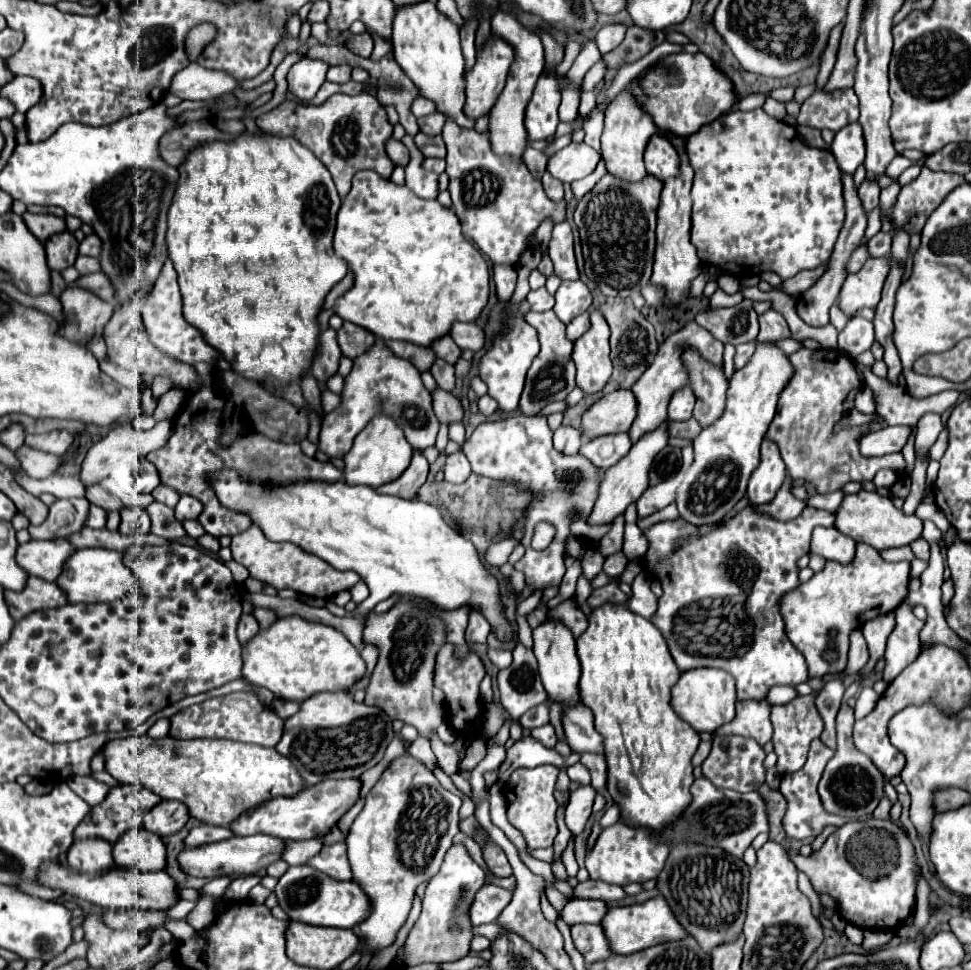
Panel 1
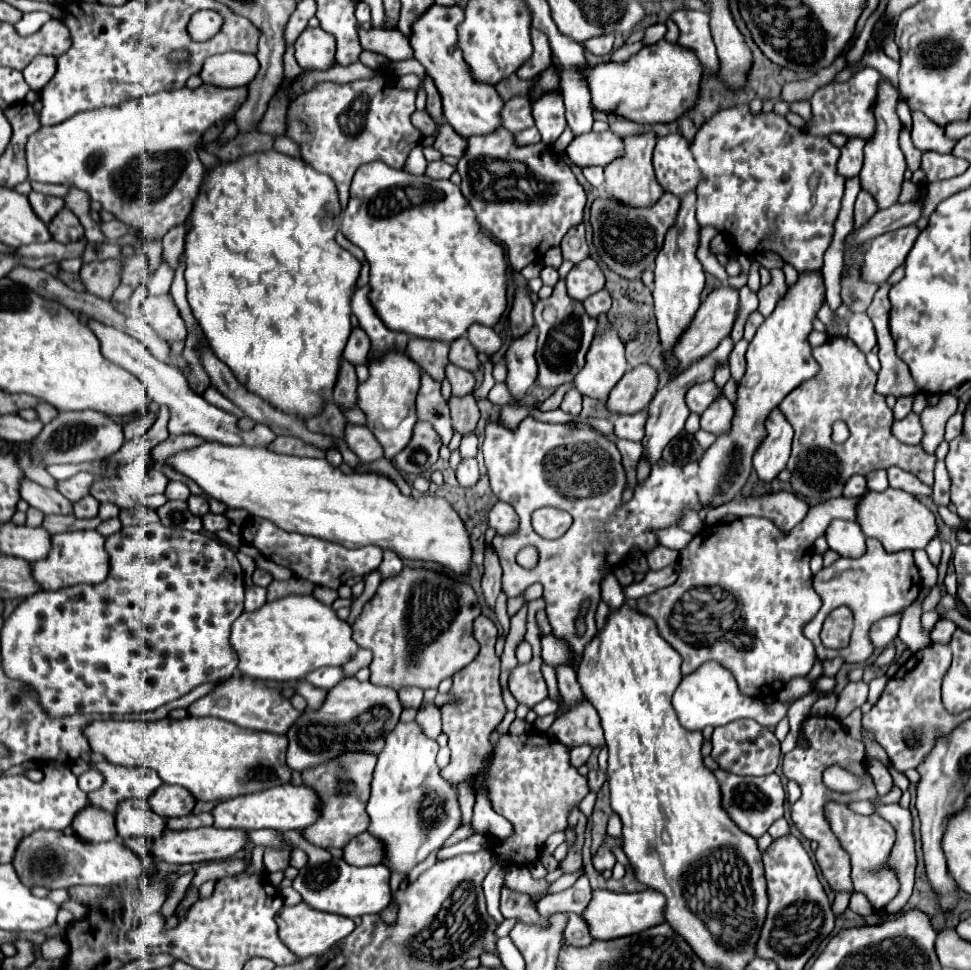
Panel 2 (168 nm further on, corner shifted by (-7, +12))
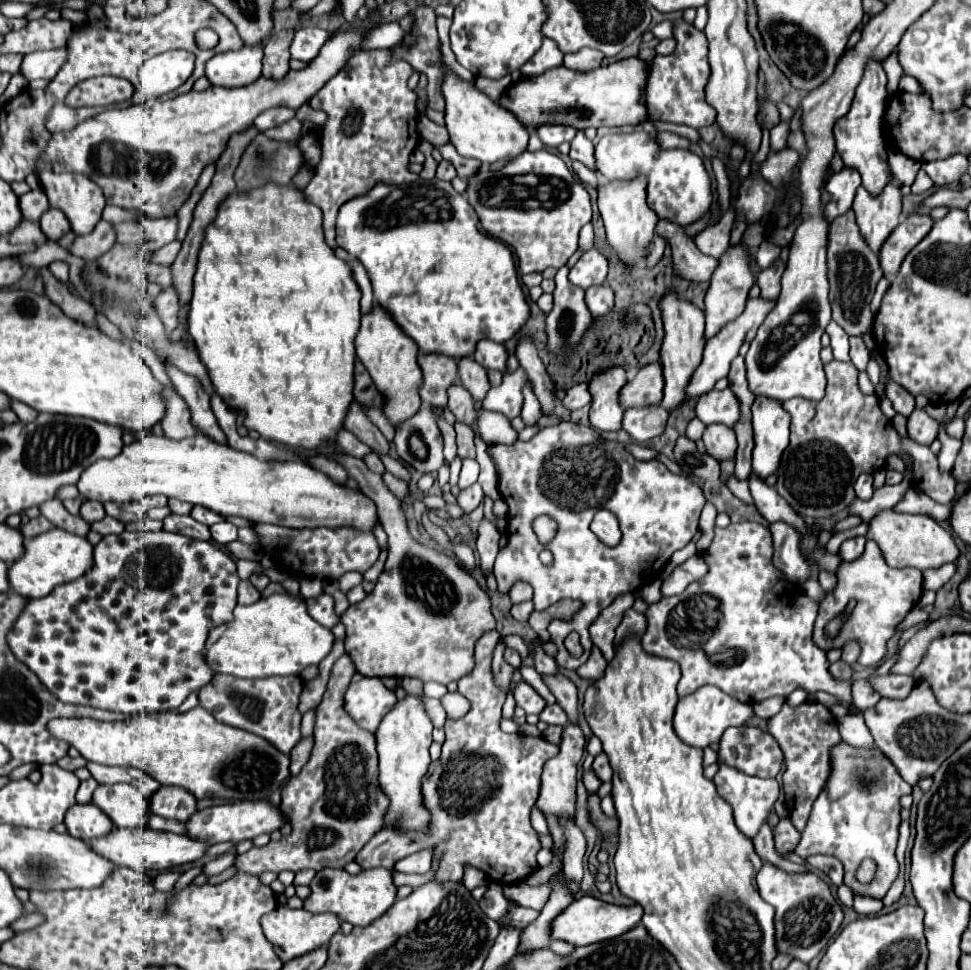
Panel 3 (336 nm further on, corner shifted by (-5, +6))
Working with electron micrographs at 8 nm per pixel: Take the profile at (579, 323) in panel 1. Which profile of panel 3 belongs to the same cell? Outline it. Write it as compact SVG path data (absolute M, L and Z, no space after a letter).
M592 286L586 290L586 306L594 318L604 316L614 306L614 292L610 286Z

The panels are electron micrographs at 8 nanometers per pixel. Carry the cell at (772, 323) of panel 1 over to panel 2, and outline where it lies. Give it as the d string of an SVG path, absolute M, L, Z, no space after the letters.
M774 268L774 270L770 270L770 274L772 274L770 284L766 284L758 290L758 298L760 298L760 308L758 310L764 318L768 318L772 314L774 306L778 304L780 296L784 296L784 290L786 290L784 272L780 268Z

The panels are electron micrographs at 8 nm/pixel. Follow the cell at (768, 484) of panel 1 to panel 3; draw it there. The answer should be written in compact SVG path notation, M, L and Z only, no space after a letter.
M756 398L752 404L752 424L752 472L764 480L778 470L782 452L790 442L790 416L784 412L780 402Z

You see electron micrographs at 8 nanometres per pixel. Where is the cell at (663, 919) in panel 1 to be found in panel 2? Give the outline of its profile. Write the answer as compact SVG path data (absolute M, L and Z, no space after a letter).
M594 890L592 900L588 902L582 918L588 924L588 930L594 940L612 940L620 936L630 936L650 928L652 924L664 922L664 896L658 892L634 892L634 894L616 894L608 890Z

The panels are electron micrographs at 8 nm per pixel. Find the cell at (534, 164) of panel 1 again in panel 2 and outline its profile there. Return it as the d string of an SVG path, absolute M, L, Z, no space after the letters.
M516 94L510 100L506 100L504 104L504 128L510 132L520 132L526 128L532 128L535 125L532 118L532 110L530 110L530 100L524 94Z

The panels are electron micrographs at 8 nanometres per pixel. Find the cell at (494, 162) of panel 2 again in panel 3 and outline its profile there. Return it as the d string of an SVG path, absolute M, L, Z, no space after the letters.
M526 150L500 172L482 166L468 178L466 196L482 228L514 250L520 274L542 272L548 266L562 268L578 248L580 228L592 218L586 188L568 166L548 150Z

